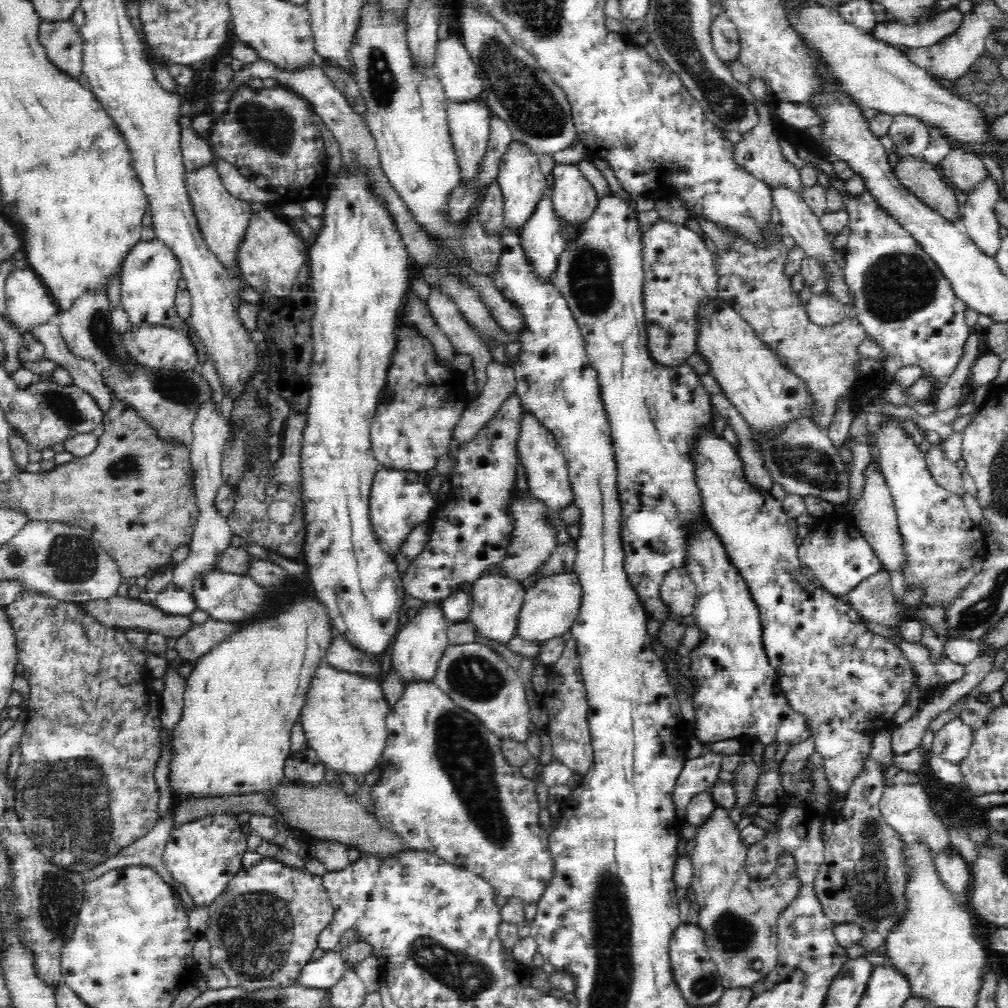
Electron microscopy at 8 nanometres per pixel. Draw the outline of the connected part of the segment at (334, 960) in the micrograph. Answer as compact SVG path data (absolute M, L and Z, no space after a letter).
M326 951L319 960L312 960L302 967L296 985L302 989L329 990L340 982L344 972L341 954Z

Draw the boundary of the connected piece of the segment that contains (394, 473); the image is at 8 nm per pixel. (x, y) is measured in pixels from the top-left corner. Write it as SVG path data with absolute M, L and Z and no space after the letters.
M385 468L374 477L369 498L373 528L394 556L400 552L402 541L408 538L414 526L430 523L439 505L436 495L430 494L427 484L416 473Z

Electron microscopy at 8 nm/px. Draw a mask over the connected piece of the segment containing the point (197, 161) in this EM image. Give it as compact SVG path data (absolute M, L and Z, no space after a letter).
M192 128L180 129L180 148L185 170L197 169L214 161L212 146Z

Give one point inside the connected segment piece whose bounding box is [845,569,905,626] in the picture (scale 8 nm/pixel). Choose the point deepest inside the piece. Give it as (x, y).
(873, 598)

